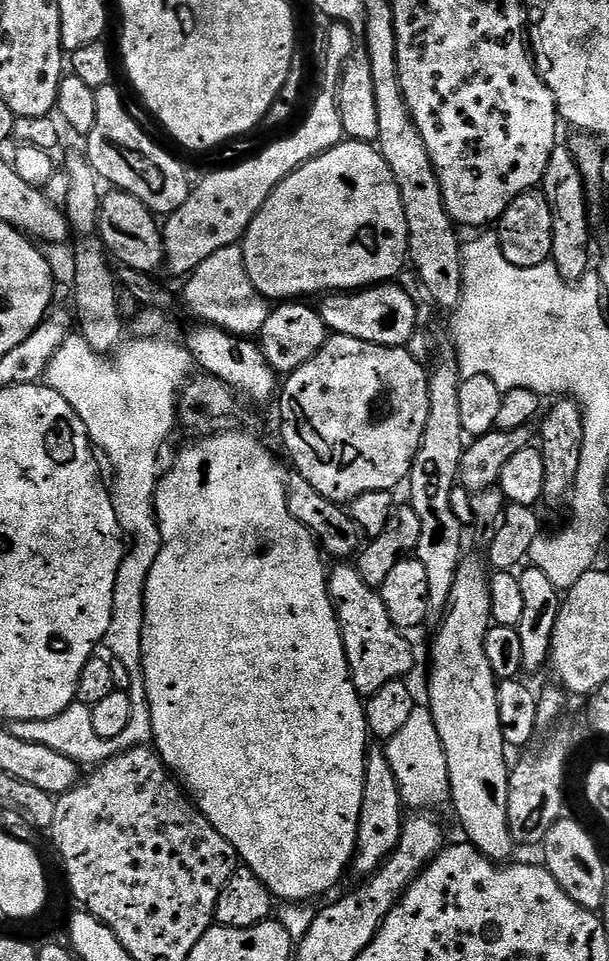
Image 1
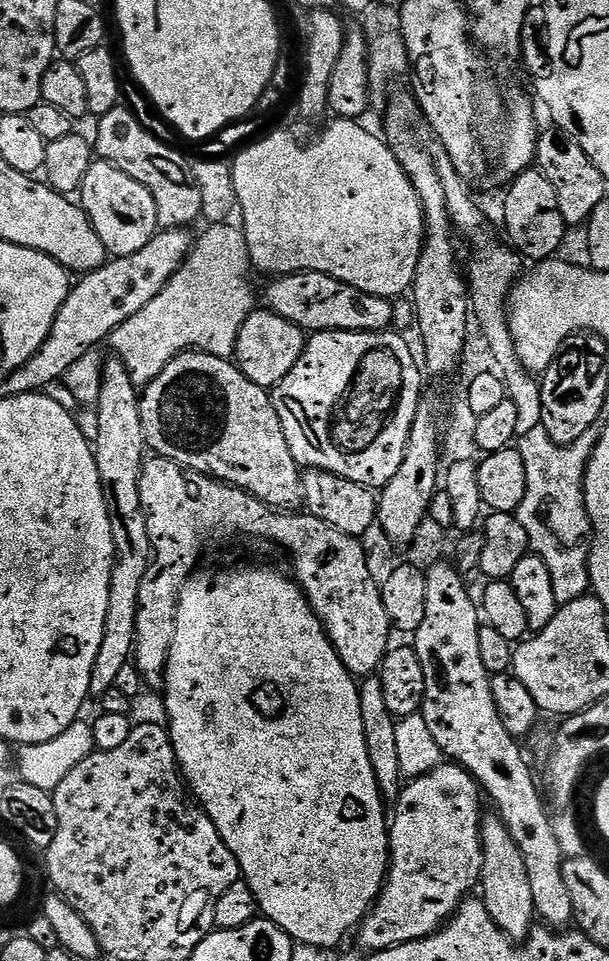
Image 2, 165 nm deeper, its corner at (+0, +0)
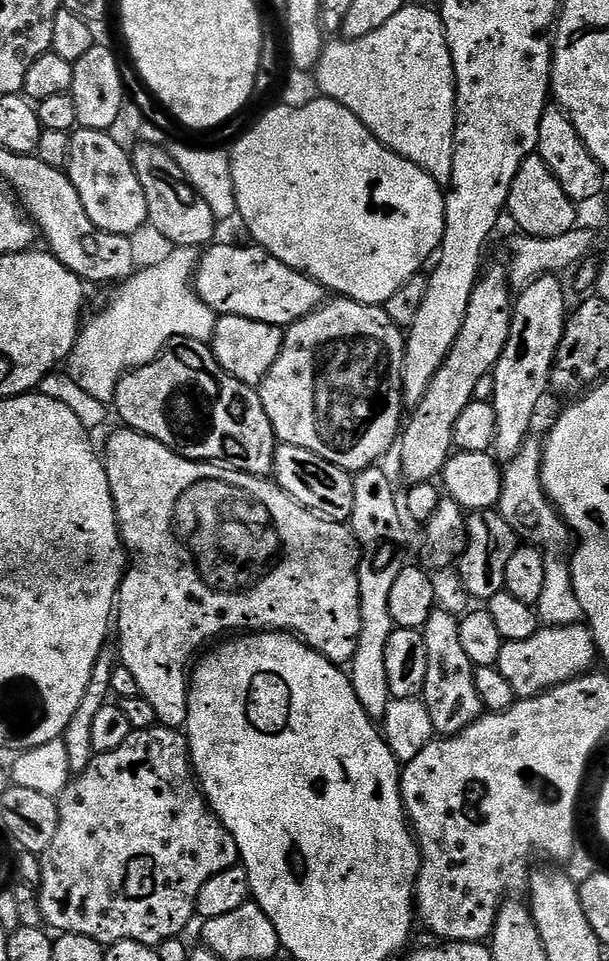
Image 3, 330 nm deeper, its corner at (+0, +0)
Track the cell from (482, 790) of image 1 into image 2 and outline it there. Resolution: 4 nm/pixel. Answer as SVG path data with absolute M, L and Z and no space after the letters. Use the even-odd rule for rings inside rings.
M495 814L483 817L480 825L480 845L482 846L482 870L478 885L479 895L496 925L513 942L522 942L537 919L534 897L530 891L530 877L527 876L526 866L522 863L522 850L518 850L518 842L510 838L510 830L506 830L500 817Z

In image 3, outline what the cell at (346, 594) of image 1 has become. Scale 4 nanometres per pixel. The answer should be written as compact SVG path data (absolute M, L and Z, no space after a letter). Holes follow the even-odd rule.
M120 426L120 429L102 448L104 469L110 482L110 494L116 507L116 522L120 525L120 539L126 549L126 571L120 581L118 611L114 616L114 636L120 639L118 647L119 663L138 682L140 695L150 706L154 706L157 721L163 727L183 729L188 722L188 685L192 655L203 644L211 645L215 636L223 632L244 634L254 632L286 632L308 644L318 654L322 654L331 664L351 665L358 650L358 634L362 634L362 606L360 605L360 549L352 535L351 527L338 520L327 520L309 508L304 508L290 494L282 491L271 479L251 476L245 472L235 472L227 466L203 460L188 460L174 450L162 446L154 438L136 432L133 428Z

